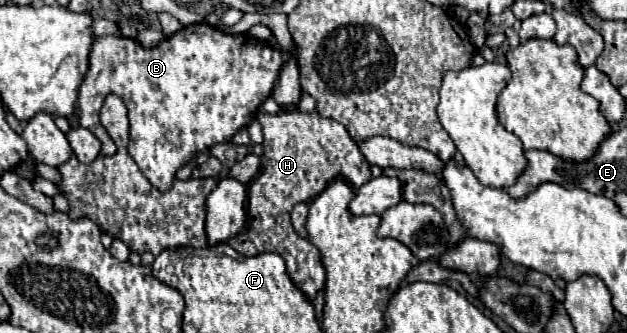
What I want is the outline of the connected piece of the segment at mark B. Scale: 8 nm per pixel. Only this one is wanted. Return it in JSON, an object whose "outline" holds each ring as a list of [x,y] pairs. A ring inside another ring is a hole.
{"outline":[[[205,22],[185,26],[151,48],[143,46],[135,38],[97,36],[93,40],[93,48],[89,54],[89,70],[79,88],[77,98],[79,124],[99,138],[101,156],[115,154],[117,146],[103,128],[99,120],[99,110],[107,94],[121,96],[129,112],[127,152],[133,156],[143,176],[157,190],[171,190],[171,182],[175,180],[179,168],[183,168],[187,162],[191,162],[201,152],[213,148],[215,144],[231,140],[237,130],[241,130],[253,120],[253,114],[257,114],[259,106],[269,98],[285,60],[287,54],[267,46],[265,42],[253,38],[251,34],[239,34],[239,36],[225,34]]]}

